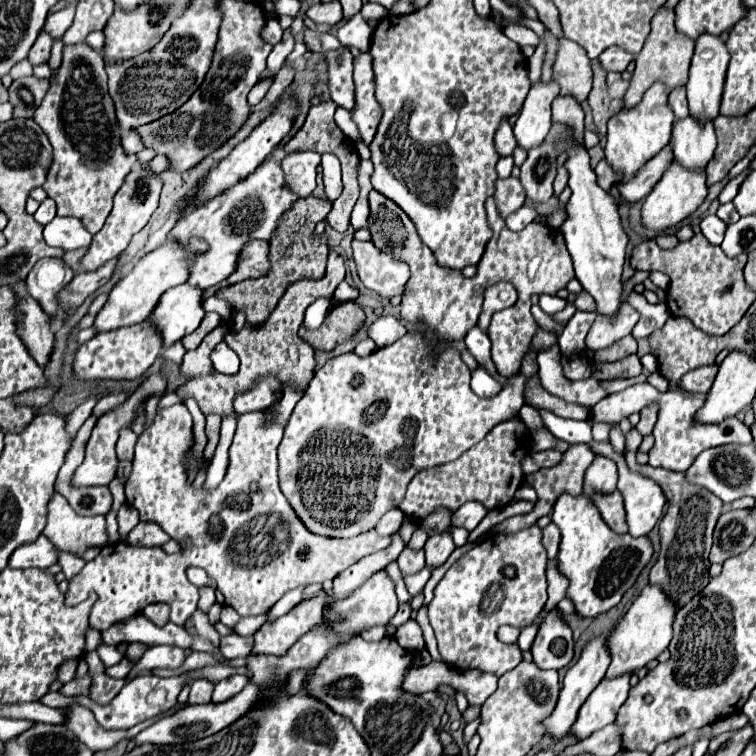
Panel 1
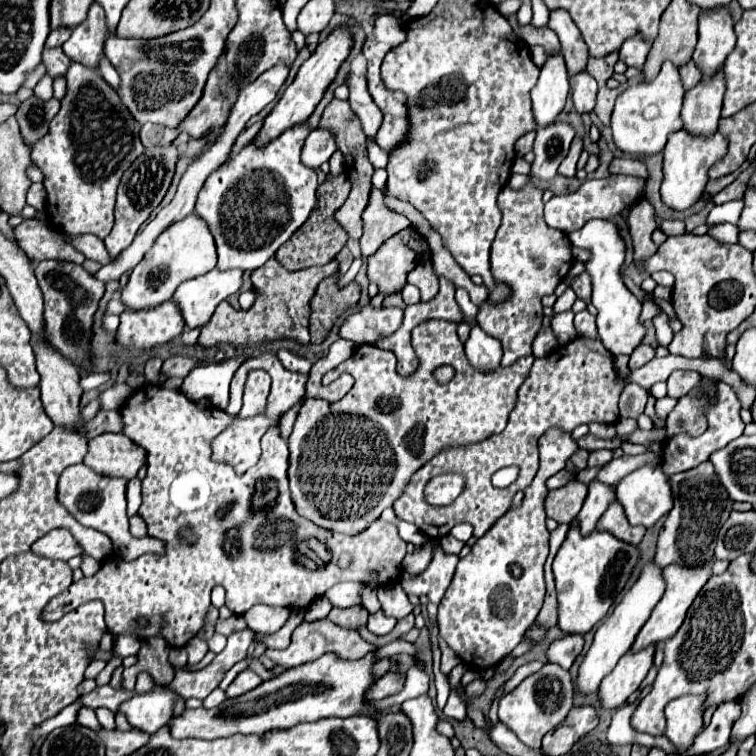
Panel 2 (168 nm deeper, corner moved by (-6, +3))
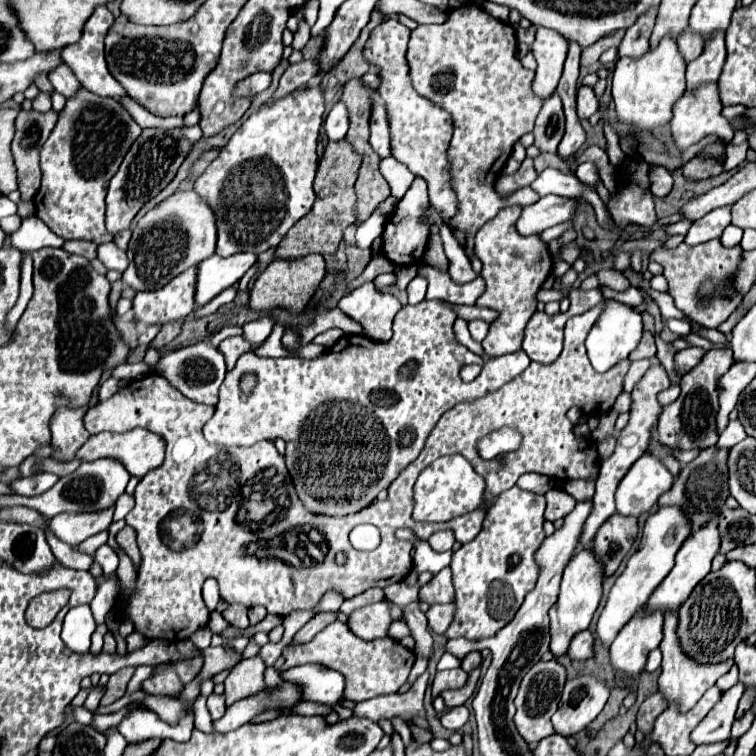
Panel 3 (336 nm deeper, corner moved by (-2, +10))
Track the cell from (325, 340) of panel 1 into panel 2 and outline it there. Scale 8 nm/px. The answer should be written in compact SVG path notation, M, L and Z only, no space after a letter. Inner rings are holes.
M339 273L327 277L319 283L317 293L311 299L311 343L321 343L335 319L351 305L359 301L359 285L351 281L345 287L339 287Z

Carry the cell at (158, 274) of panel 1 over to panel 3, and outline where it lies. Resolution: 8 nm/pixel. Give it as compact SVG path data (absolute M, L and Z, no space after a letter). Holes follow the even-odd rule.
M195 190L177 192L137 222L127 250L129 266L123 272L123 282L137 292L159 290L187 268L197 266L201 260L215 254L215 242L217 230L213 210L195 194Z

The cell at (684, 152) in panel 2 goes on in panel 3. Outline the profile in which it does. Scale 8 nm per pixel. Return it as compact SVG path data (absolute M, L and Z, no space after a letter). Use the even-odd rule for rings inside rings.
M701 86L699 94L687 94L683 96L683 100L679 100L673 108L673 118L671 118L671 136L675 146L685 152L689 146L697 144L699 140L703 140L705 136L715 134L718 138L730 143L734 136L734 130L731 130L729 122L721 116L721 100L717 94L717 86Z

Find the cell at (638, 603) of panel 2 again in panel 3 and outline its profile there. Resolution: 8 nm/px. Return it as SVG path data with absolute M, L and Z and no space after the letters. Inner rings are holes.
M659 508L657 514L647 518L643 536L641 536L641 544L639 544L637 552L629 558L623 574L615 580L615 584L609 592L607 604L597 620L597 638L601 640L601 644L605 648L611 646L611 642L615 640L619 630L647 604L647 598L651 596L651 592L669 574L669 570L675 564L673 558L675 558L679 546L685 542L687 534L689 534L689 522L679 508Z

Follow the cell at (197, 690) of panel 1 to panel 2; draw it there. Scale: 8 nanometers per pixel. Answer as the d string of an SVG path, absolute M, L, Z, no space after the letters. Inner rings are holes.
M215 689L207 699L203 699L203 707L205 707L205 709L213 709L213 707L221 705L223 699L227 699L225 691L223 691L223 689Z

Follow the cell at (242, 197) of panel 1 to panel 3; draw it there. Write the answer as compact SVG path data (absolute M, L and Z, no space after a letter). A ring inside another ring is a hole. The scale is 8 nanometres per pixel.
M319 86L307 90L301 88L281 100L263 104L259 112L251 114L241 124L241 128L219 152L215 162L211 162L211 166L195 180L195 192L209 204L215 214L219 256L227 258L237 252L261 254L269 248L275 248L285 238L289 228L311 210L315 202L313 178L317 170L317 142L323 112L325 104Z

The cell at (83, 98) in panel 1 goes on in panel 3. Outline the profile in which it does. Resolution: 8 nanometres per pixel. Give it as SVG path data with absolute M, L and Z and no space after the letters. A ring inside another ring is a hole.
M81 86L67 98L51 136L41 146L43 178L33 200L37 218L63 240L83 238L95 244L111 240L105 228L107 186L139 134L139 124L133 122L131 114L115 98L93 94Z

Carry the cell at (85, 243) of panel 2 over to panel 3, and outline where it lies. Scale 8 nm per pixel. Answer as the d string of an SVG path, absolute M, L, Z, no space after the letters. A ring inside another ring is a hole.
M113 240L97 246L97 258L105 264L105 268L113 268L119 272L127 268L127 254L119 250L119 246Z

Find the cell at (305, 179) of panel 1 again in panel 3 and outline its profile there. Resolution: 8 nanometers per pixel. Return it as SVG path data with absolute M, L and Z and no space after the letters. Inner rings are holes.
M337 102L331 112L327 114L325 122L323 122L323 130L325 130L325 138L329 142L337 142L347 134L349 128L349 118L347 118L347 108L343 106L343 102Z

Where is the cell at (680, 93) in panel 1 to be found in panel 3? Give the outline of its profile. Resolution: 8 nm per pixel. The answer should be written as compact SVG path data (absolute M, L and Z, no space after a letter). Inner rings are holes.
M685 30L685 32L677 38L677 46L679 46L679 52L681 52L683 60L685 60L685 62L693 62L695 58L699 58L699 54L703 54L705 42L703 42L703 38L699 38L697 34L691 34L691 30Z

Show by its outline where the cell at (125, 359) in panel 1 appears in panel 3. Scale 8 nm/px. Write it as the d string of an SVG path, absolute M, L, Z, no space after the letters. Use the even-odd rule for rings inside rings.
M195 268L185 270L167 286L151 292L137 292L133 298L133 320L141 326L163 326L167 322L185 320L193 308Z

